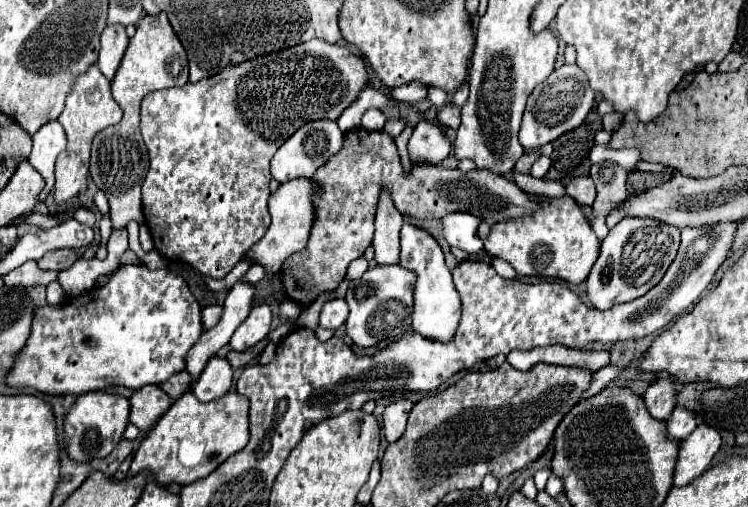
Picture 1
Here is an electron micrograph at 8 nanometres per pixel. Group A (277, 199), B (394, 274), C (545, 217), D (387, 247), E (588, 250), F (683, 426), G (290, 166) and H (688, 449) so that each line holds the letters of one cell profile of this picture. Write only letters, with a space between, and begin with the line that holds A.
A
B
C E
D
F
G
H

